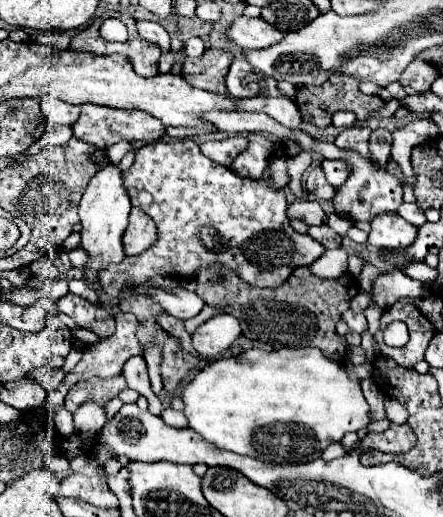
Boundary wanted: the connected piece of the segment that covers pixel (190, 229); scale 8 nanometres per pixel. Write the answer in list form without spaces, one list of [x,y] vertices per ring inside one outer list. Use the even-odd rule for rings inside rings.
[[[192,139],[172,141],[172,143],[152,143],[136,151],[134,163],[122,173],[124,189],[134,207],[148,213],[158,227],[158,241],[152,249],[138,257],[126,257],[120,265],[110,265],[100,273],[102,289],[116,297],[128,281],[144,283],[152,277],[194,277],[202,265],[224,265],[234,269],[240,279],[256,287],[280,287],[290,273],[300,265],[312,265],[324,247],[310,235],[300,235],[290,227],[286,217],[286,197],[284,191],[274,191],[268,181],[248,181],[236,177],[230,169],[216,165],[212,159],[202,155],[200,147]]]

